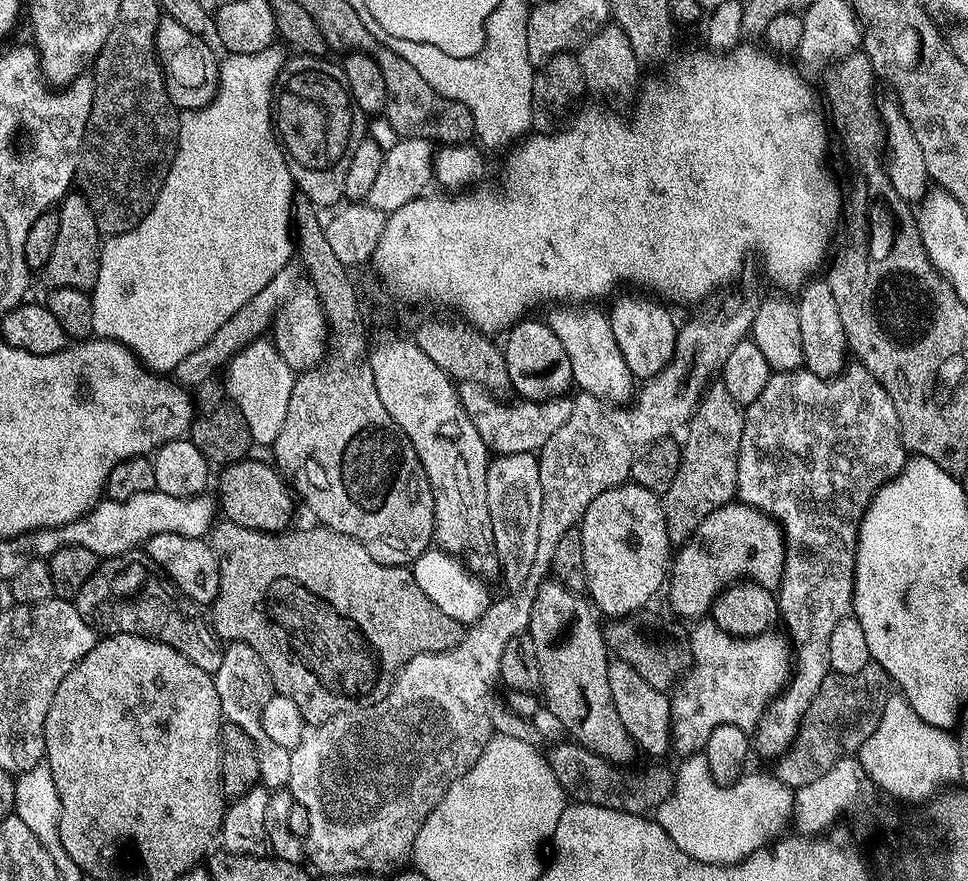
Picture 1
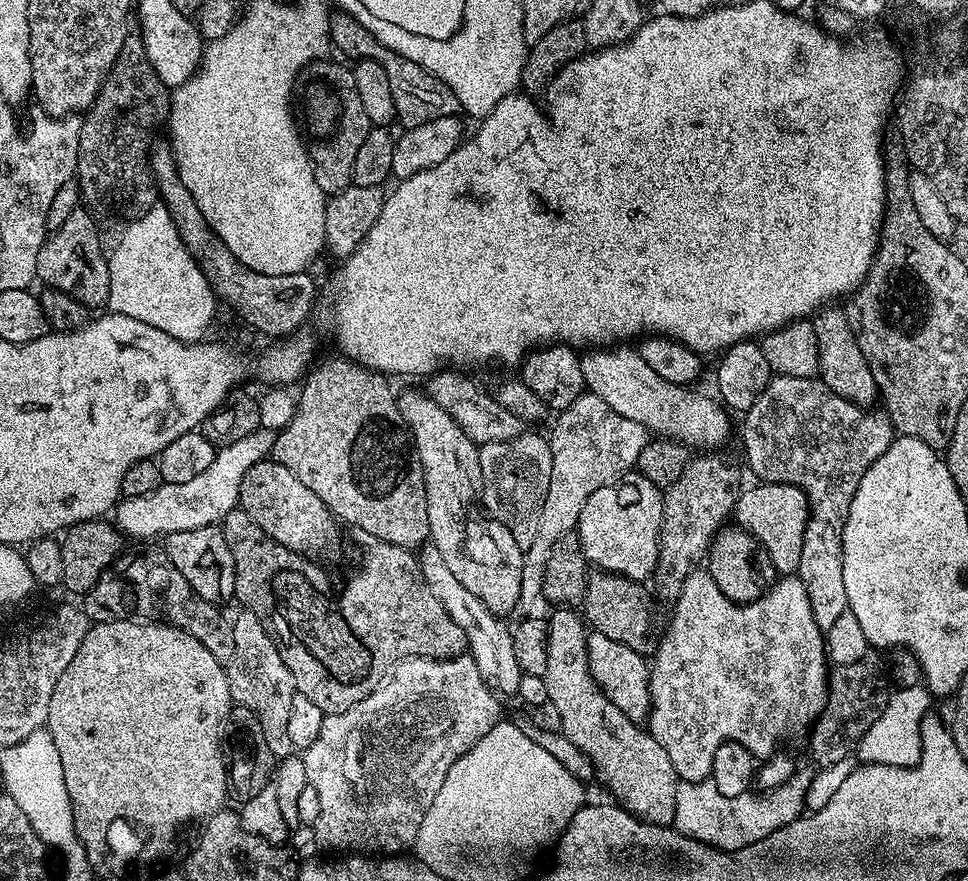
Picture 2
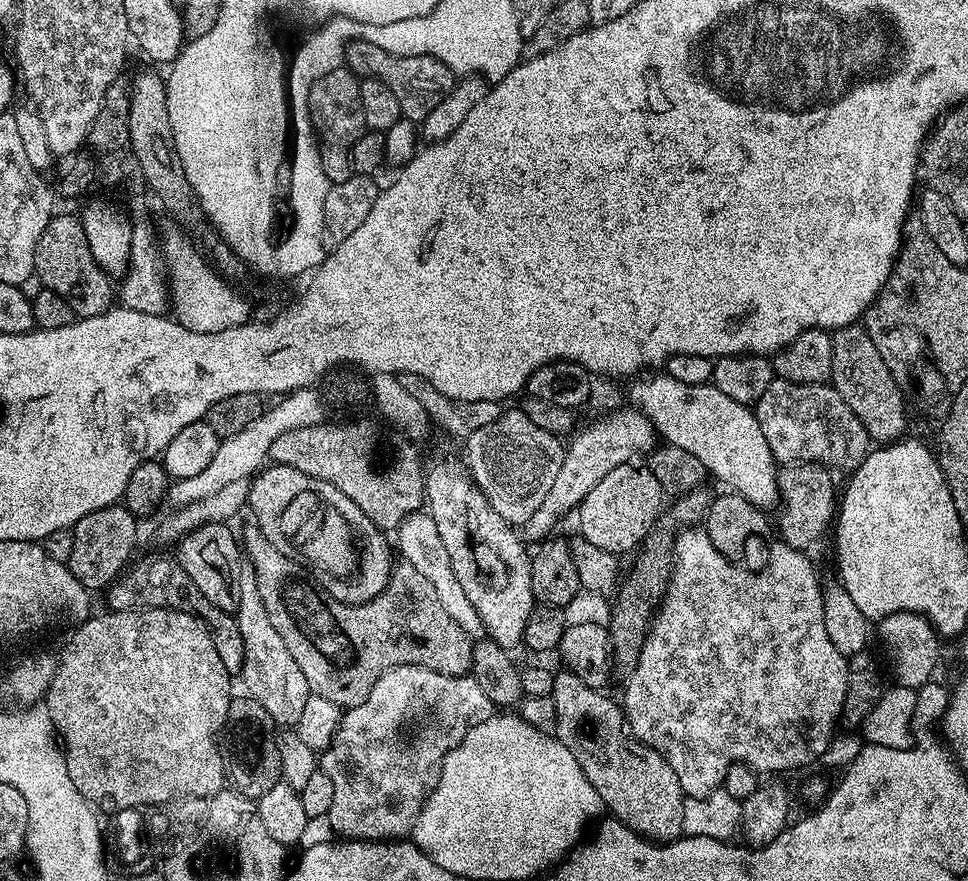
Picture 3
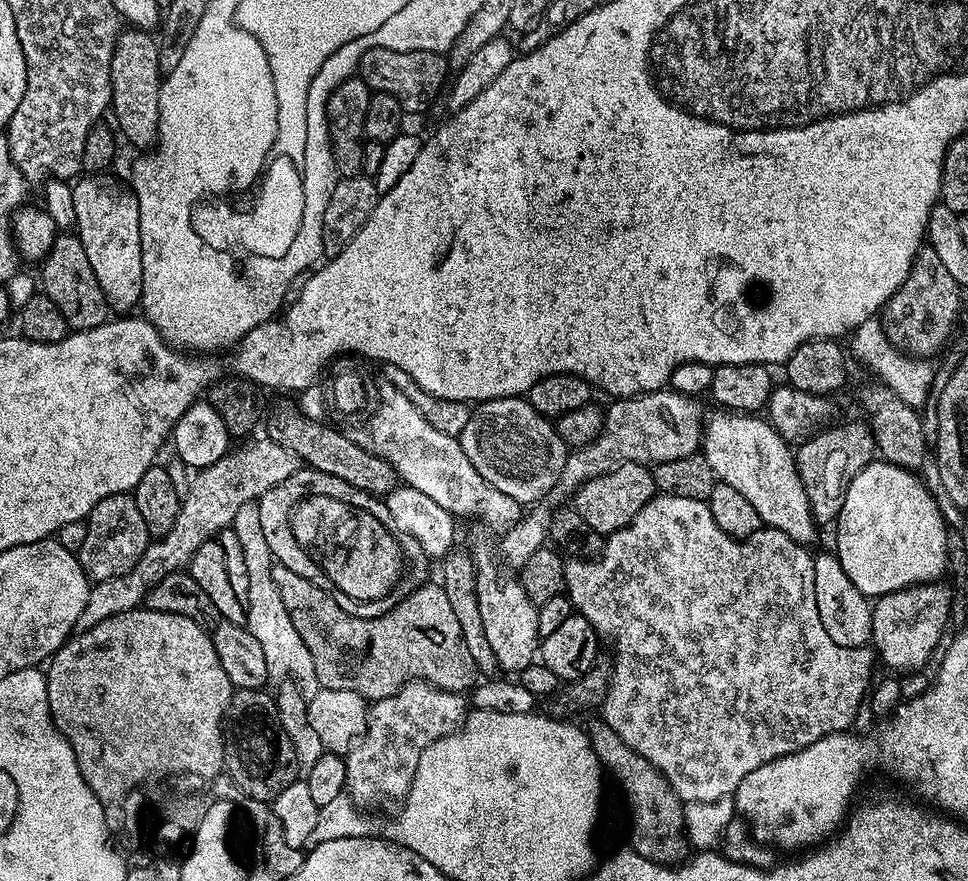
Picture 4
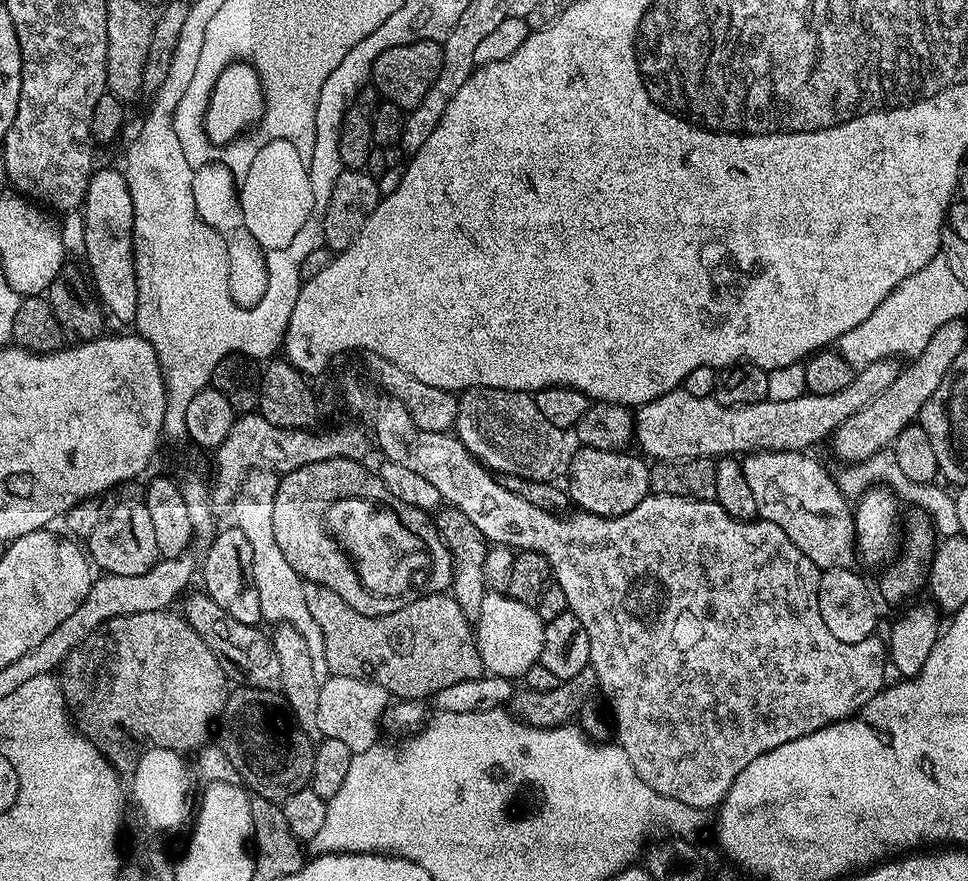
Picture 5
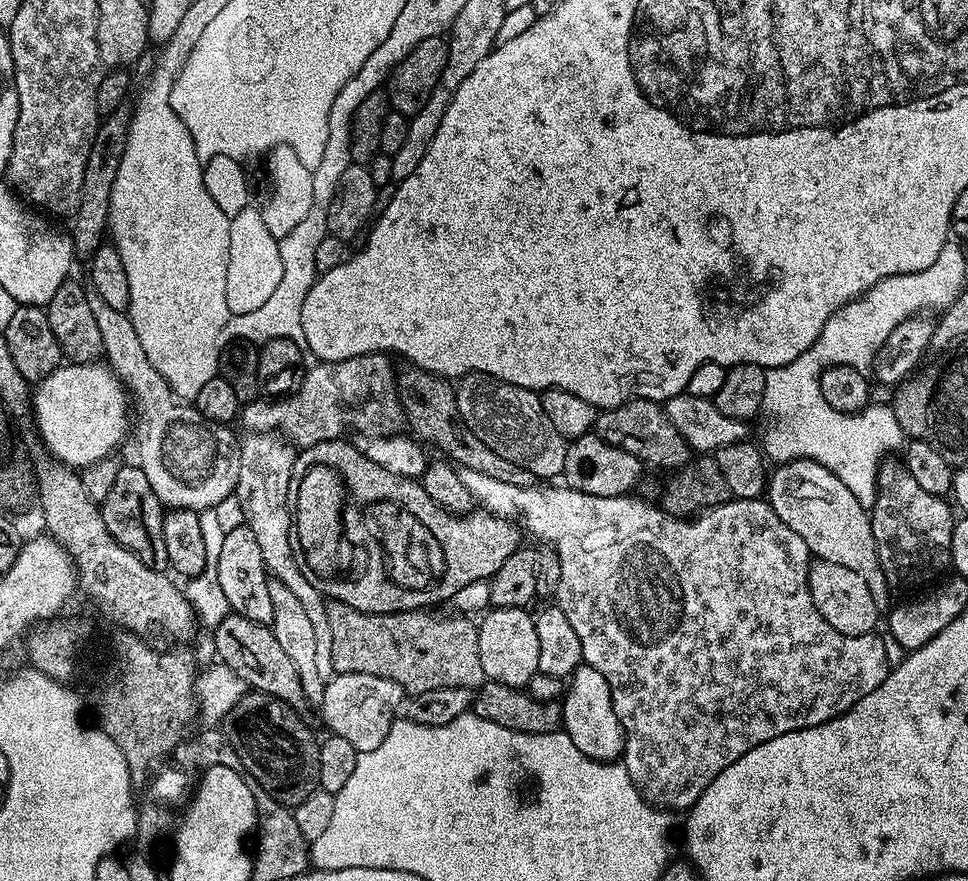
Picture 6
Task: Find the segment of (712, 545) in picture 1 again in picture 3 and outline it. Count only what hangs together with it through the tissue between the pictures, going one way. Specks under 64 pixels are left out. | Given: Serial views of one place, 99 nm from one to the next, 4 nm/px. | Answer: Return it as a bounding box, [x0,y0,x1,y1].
[776,462,838,550]

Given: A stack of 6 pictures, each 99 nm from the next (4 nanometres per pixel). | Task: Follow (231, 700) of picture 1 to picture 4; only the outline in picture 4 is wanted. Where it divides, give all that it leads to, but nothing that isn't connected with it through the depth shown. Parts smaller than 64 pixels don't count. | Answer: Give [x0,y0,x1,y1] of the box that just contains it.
[230,503,321,697]

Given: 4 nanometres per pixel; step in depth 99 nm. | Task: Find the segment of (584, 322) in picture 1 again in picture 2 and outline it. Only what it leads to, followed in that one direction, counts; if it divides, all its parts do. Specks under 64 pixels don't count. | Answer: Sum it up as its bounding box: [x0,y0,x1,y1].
[580,346,732,450]

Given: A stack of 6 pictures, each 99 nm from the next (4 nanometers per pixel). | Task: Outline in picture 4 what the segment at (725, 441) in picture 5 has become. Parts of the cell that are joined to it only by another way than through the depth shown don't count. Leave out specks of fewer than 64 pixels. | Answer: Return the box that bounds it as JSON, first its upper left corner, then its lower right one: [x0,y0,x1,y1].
[555,390,706,497]

